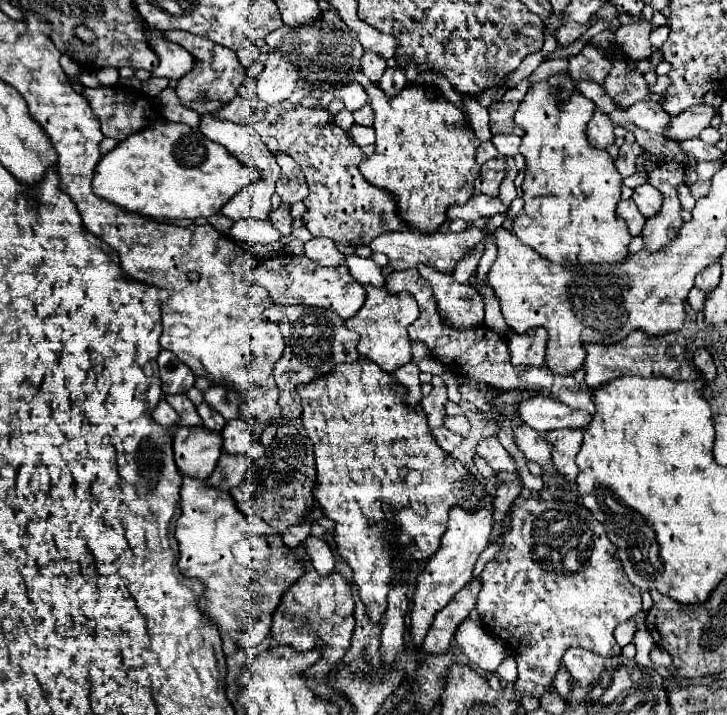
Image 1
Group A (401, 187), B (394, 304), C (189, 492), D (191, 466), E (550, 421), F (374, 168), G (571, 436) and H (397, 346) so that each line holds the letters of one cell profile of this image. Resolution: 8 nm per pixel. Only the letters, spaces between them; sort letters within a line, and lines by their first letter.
A F
B H
C
D
E
G

